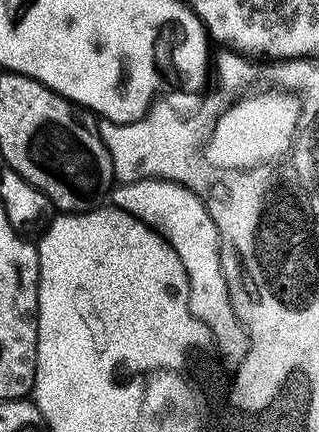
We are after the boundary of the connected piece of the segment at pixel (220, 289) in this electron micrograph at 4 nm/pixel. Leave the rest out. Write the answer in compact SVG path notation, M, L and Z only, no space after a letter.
M135 178L115 185L112 191L112 202L117 209L128 212L144 224L158 226L178 246L182 258L186 259L191 282L194 284L191 301L195 314L201 315L201 318L205 318L206 322L214 326L219 342L222 342L222 350L229 354L229 360L243 359L245 357L243 351L247 350L248 343L238 329L238 324L234 322L234 315L231 314L226 299L226 278L223 276L223 270L219 270L218 278L214 278L214 270L210 270L210 274L202 274L206 266L198 266L198 262L210 262L210 258L206 258L206 246L214 246L214 262L222 260L218 228L209 216L204 202L179 183L170 182L168 179L148 178Z

